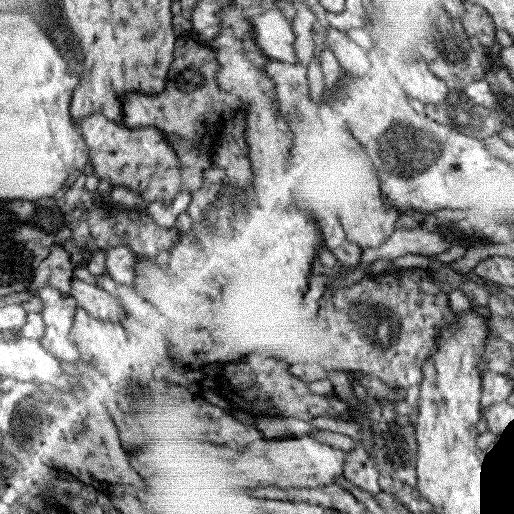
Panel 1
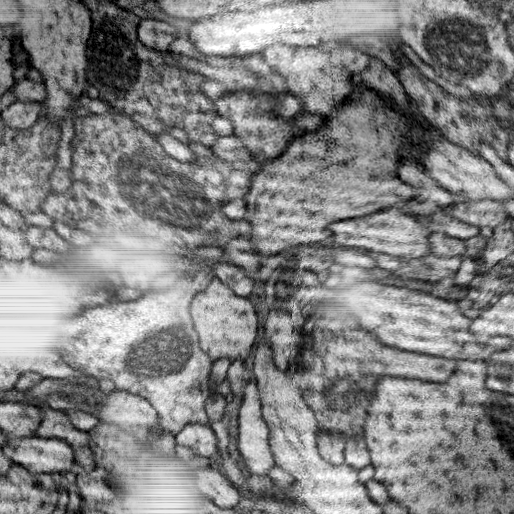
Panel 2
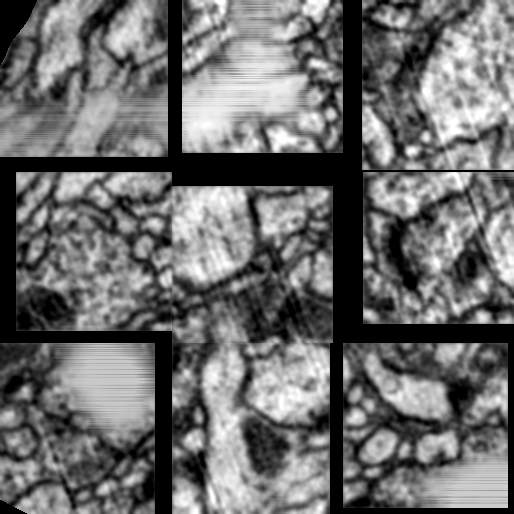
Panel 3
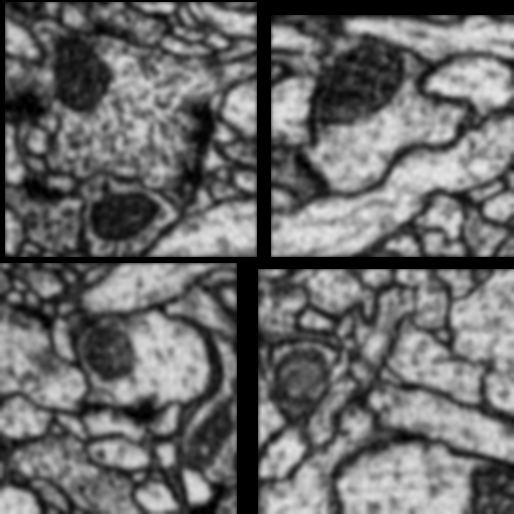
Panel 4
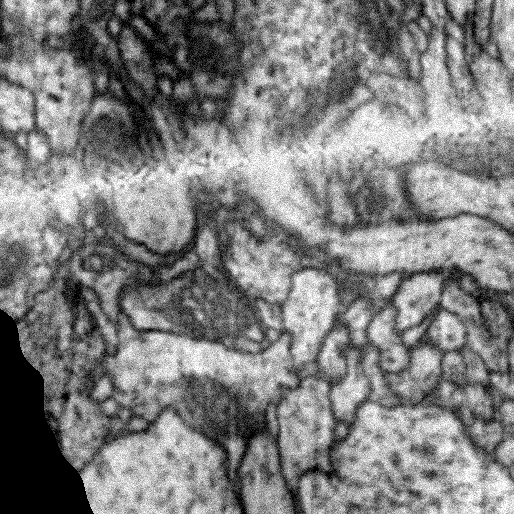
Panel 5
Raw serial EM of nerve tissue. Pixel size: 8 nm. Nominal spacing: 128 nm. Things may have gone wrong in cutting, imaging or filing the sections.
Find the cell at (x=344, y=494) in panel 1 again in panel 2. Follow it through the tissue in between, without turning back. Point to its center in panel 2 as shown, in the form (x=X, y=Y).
(x=189, y=7)

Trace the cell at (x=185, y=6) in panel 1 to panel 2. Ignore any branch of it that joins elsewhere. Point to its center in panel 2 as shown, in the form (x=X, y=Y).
(x=333, y=491)

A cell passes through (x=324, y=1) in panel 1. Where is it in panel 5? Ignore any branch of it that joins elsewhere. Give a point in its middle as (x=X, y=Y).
(x=54, y=242)

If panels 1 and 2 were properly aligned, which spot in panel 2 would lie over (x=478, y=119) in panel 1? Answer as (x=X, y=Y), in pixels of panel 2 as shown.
(x=80, y=397)

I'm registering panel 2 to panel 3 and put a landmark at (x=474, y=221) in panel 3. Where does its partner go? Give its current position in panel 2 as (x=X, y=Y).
(x=408, y=378)

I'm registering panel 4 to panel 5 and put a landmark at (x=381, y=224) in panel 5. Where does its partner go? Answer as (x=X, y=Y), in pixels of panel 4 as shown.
(x=349, y=196)

